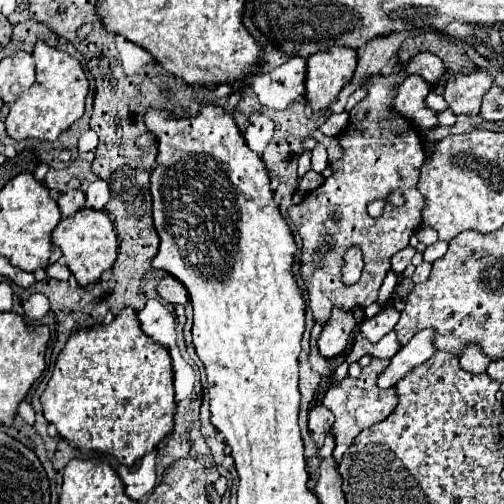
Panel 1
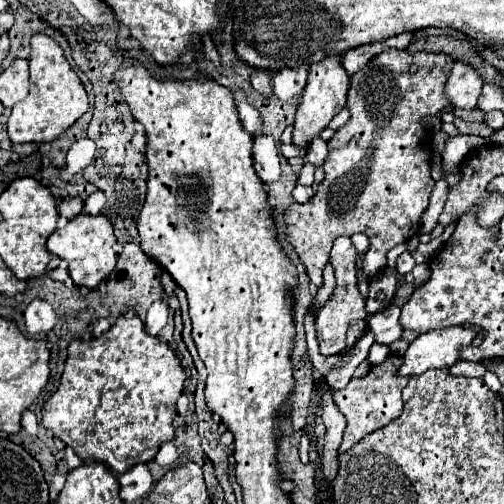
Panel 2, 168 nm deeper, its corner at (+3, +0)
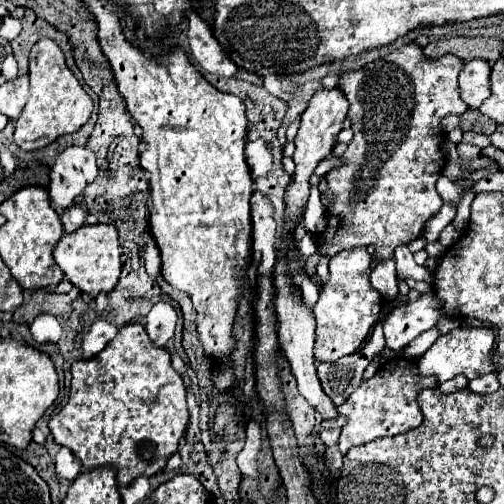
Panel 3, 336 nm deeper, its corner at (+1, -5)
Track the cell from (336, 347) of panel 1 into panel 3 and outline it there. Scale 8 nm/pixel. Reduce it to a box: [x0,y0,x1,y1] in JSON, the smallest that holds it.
[312,247,382,361]

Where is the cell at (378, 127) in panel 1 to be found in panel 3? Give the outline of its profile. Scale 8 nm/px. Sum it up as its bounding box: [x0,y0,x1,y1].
[306,43,468,273]

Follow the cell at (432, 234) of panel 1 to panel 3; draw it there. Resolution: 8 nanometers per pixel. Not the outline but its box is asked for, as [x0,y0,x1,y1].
[438,223,460,247]

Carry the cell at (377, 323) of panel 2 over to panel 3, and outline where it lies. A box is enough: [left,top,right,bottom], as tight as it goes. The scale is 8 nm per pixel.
[384,291,442,351]

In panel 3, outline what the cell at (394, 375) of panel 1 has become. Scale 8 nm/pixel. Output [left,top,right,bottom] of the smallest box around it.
[418,327,496,383]

